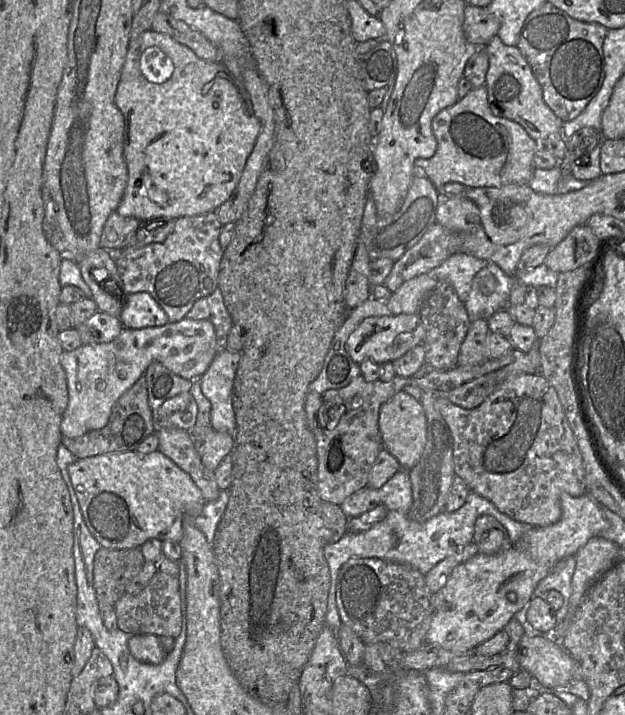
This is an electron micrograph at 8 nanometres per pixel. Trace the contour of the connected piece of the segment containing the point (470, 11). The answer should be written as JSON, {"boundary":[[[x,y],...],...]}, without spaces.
{"boundary":[[[468,5],[464,9],[463,31],[467,40],[484,47],[496,35],[500,28],[499,20],[487,7]]]}

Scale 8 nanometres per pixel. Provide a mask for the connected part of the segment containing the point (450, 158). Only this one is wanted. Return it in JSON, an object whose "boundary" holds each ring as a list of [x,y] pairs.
{"boundary":[[[485,86],[474,88],[455,104],[444,108],[432,119],[437,149],[429,159],[415,160],[417,172],[431,180],[436,189],[449,182],[465,187],[502,187],[527,185],[533,172],[533,157],[539,144],[517,122],[495,116]]]}

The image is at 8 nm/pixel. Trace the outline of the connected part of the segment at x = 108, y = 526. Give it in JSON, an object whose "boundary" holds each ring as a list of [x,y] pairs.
{"boundary":[[[156,450],[147,454],[136,451],[112,452],[77,459],[67,467],[83,519],[101,547],[131,549],[141,547],[150,538],[180,542],[185,515],[197,518],[204,507],[202,491],[190,475],[170,458]]]}

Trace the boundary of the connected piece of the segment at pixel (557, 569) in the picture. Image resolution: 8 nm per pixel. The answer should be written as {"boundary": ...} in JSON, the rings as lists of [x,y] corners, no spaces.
{"boundary":[[[576,556],[566,557],[555,564],[549,574],[543,578],[534,591],[534,596],[544,597],[550,590],[556,590],[563,596],[563,605],[556,611],[558,628],[568,612],[569,600],[572,593],[572,577],[576,566]]]}

